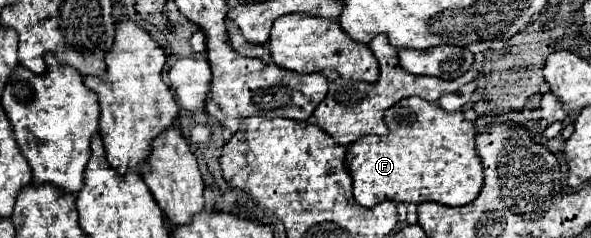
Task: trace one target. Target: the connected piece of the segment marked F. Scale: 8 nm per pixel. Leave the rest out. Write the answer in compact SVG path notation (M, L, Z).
M407 97L407 99L401 99L399 103L395 103L393 107L389 107L385 111L385 123L389 125L389 135L385 137L379 137L379 135L365 135L363 139L351 143L347 147L347 157L345 157L345 167L353 179L353 197L357 199L359 205L363 207L373 207L381 201L401 201L401 203L423 203L423 201L435 201L435 203L443 203L443 205L451 205L451 207L457 207L457 205L467 205L471 203L477 195L479 195L479 189L483 185L483 167L481 167L481 159L475 151L475 125L471 121L467 121L463 117L461 111L455 111L455 113L447 113L443 111L437 103L429 103L429 101L423 101L421 97Z

